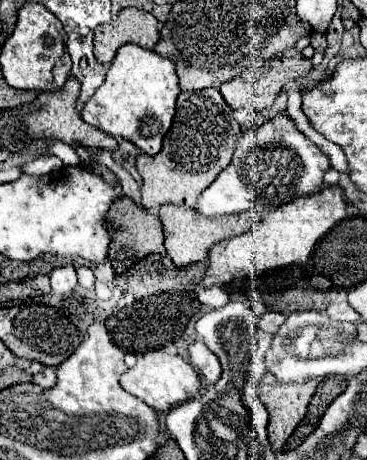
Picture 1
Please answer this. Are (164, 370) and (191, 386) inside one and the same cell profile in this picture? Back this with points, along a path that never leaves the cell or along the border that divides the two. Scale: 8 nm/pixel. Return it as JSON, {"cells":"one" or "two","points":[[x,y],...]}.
{"cells":"one","points":[[178,377]]}

